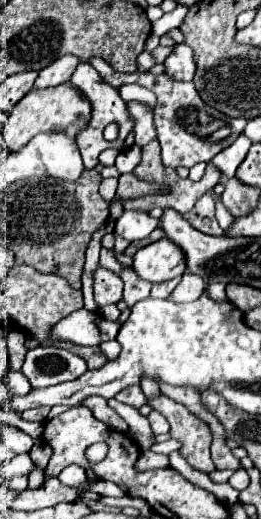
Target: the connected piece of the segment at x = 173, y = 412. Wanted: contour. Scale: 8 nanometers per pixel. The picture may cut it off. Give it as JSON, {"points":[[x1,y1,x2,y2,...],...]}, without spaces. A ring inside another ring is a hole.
{"points":[[164,395,148,399,148,405,168,419,172,437,180,439,184,445,180,449,180,453,186,457,186,461,194,469,198,469,202,473,210,473,216,469,210,459,212,435,210,435,208,425,200,417,196,417,184,405,172,401,170,397,164,397]]}

